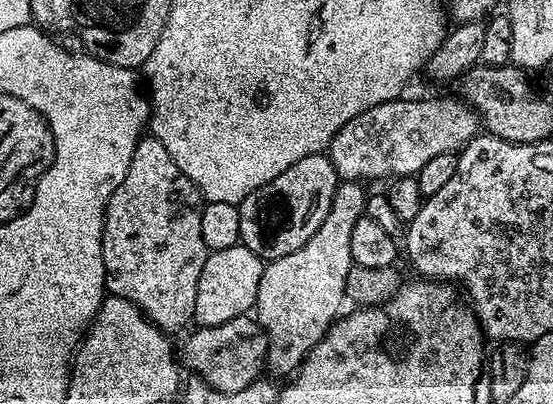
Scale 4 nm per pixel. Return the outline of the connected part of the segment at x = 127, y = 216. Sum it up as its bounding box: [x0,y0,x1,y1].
[101,133,210,333]

